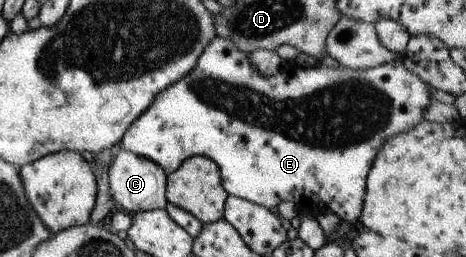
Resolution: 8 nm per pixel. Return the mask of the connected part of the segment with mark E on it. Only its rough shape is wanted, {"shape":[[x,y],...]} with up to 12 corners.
{"shape":[[214,37],[120,150],[351,224],[422,120],[399,55],[256,73]]}

